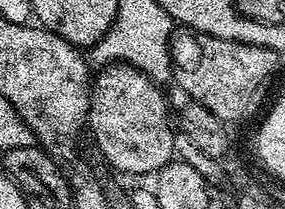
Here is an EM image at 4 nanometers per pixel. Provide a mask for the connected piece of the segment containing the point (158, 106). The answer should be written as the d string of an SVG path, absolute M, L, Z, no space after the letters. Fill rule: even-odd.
M109 64L102 69L103 72L94 77L91 82L91 110L89 113L89 132L95 135L95 144L99 147L99 152L116 168L119 172L128 172L131 176L147 176L150 177L152 174L157 173L165 167L166 164L171 163L173 157L176 155L175 140L177 137L176 129L173 127L173 120L167 117L167 100L163 97L164 89L160 85L155 84L149 79L144 72L137 71L132 64Z

